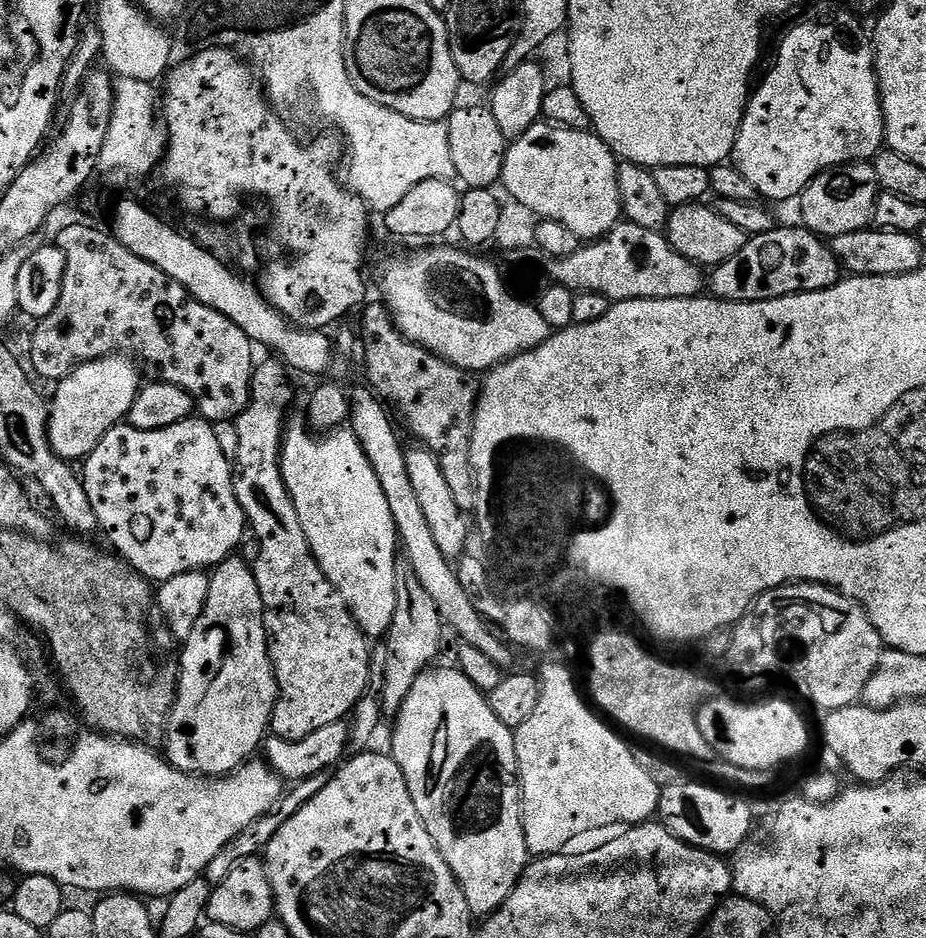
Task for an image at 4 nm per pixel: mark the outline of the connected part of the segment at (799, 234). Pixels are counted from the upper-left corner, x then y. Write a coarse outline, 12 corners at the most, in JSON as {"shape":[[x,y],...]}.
{"shape":[[777,226],[710,272],[717,300],[766,302],[840,283],[840,259]]}

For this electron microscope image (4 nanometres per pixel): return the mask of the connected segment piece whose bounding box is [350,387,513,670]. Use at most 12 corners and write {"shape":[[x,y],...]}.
{"shape":[[351,389],[350,427],[441,620],[501,670],[513,649],[434,542],[385,401]]}

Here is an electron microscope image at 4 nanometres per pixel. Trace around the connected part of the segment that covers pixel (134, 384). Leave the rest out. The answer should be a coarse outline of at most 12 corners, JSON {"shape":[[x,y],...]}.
{"shape":[[135,359],[78,366],[50,396],[48,441],[83,461],[127,417]]}

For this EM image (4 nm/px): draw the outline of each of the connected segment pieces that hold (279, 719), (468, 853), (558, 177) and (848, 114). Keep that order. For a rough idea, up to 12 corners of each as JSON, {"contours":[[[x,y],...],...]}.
{"contours":[[[255,365],[232,481],[277,690],[301,740],[369,691],[369,637],[322,574],[284,485],[292,408]],[[430,666],[390,755],[473,917],[530,863],[513,729]],[[537,122],[502,188],[582,242],[621,223],[618,157],[591,130]],[[805,19],[749,95],[734,167],[765,201],[885,143],[873,37]]]}

